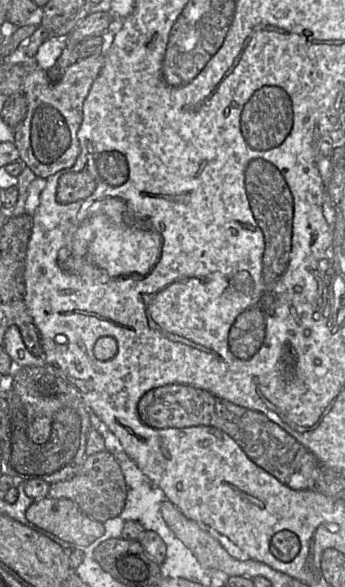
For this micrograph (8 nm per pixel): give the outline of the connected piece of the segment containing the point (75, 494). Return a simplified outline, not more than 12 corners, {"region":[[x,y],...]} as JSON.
{"region":[[108,450],[86,456],[48,496],[101,523],[118,517],[128,487]]}

